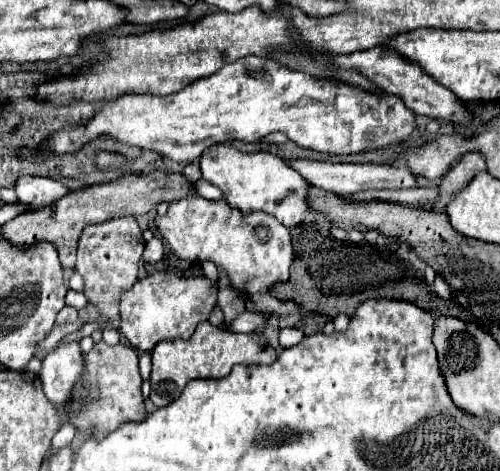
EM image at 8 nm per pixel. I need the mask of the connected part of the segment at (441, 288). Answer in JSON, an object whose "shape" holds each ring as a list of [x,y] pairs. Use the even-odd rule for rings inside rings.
{"shape":[[[436,273],[435,281],[433,284],[433,290],[442,298],[443,300],[452,300],[451,288],[445,283],[441,274]]]}

